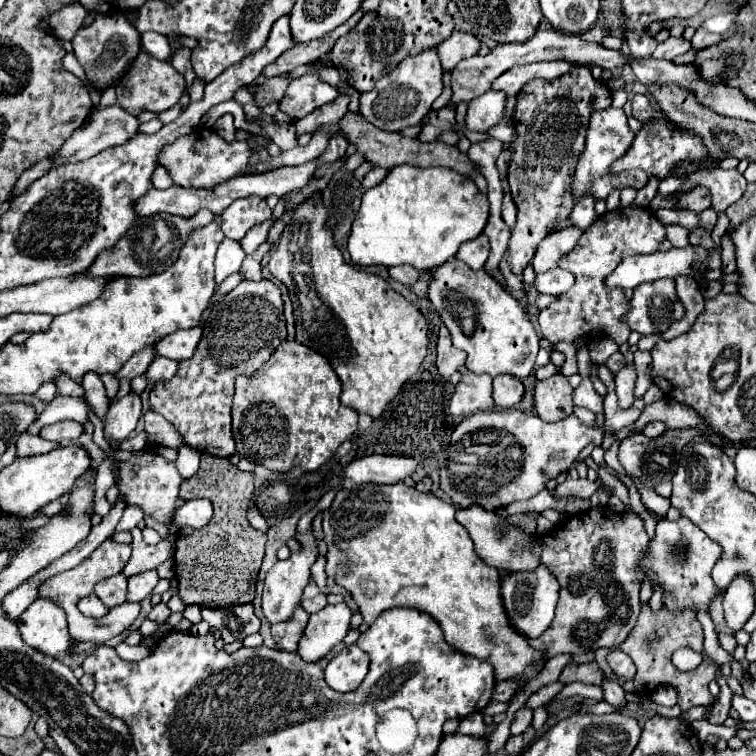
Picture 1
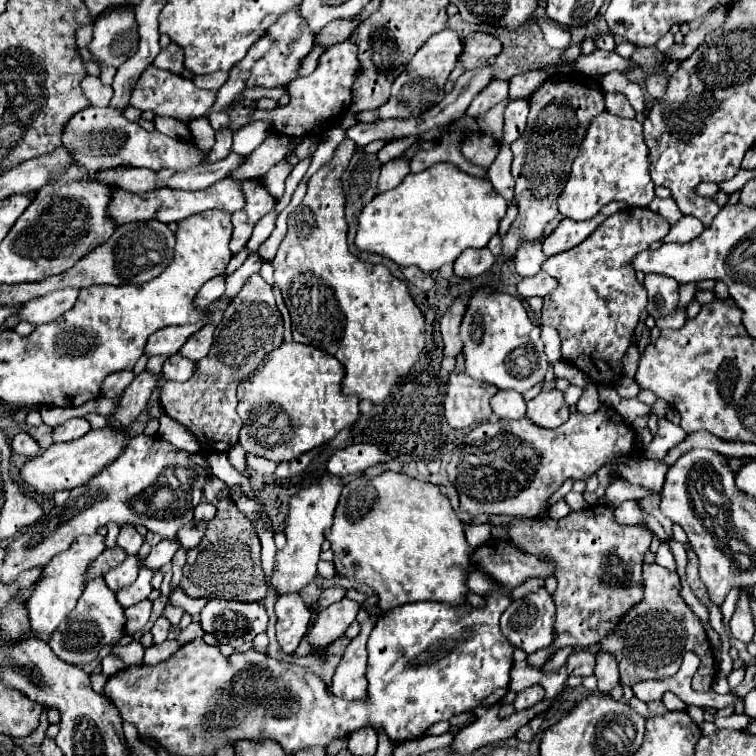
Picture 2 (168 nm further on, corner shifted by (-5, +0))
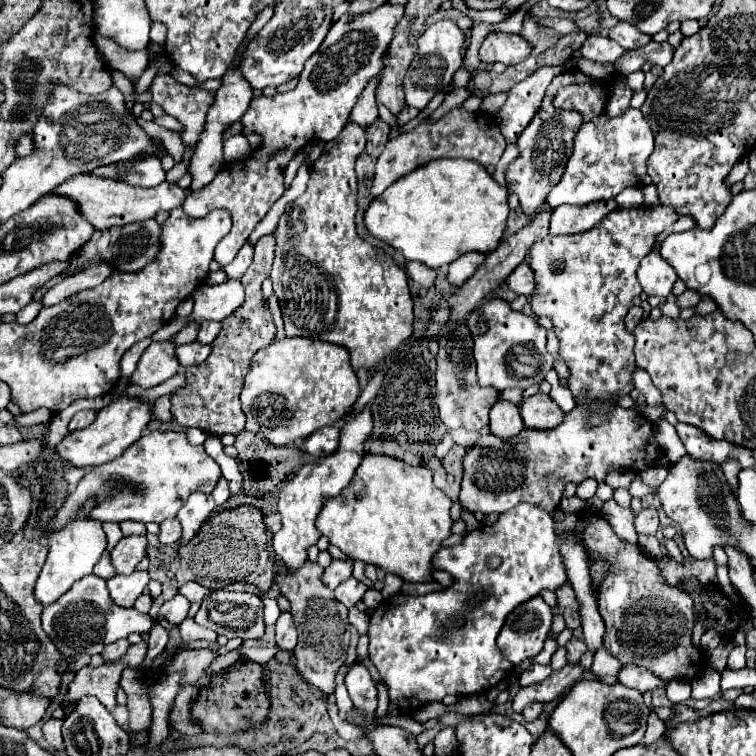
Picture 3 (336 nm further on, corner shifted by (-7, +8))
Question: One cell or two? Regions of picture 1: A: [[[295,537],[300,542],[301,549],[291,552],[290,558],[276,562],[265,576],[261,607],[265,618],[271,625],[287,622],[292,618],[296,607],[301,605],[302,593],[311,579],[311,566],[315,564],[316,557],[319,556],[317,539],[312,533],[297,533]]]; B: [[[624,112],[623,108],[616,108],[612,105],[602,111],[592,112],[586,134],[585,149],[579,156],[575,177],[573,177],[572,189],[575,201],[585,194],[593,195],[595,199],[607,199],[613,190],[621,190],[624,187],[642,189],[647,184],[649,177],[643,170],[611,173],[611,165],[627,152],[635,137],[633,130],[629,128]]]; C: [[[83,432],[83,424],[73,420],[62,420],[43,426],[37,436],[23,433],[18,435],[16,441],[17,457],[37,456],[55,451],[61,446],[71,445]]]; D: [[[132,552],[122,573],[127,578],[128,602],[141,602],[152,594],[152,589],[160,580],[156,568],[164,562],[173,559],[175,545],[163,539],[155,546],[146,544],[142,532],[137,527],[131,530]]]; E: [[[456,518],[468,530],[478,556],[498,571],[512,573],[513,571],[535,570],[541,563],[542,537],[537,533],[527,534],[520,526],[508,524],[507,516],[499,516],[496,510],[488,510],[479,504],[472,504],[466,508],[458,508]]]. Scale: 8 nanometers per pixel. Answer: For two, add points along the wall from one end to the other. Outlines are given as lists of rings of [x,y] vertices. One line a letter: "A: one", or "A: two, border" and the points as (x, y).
A: one
B: one
C: two, border (39, 436), (50, 440), (61, 445)
D: two, border (154, 569), (150, 568), (130, 575), (127, 578)
E: one

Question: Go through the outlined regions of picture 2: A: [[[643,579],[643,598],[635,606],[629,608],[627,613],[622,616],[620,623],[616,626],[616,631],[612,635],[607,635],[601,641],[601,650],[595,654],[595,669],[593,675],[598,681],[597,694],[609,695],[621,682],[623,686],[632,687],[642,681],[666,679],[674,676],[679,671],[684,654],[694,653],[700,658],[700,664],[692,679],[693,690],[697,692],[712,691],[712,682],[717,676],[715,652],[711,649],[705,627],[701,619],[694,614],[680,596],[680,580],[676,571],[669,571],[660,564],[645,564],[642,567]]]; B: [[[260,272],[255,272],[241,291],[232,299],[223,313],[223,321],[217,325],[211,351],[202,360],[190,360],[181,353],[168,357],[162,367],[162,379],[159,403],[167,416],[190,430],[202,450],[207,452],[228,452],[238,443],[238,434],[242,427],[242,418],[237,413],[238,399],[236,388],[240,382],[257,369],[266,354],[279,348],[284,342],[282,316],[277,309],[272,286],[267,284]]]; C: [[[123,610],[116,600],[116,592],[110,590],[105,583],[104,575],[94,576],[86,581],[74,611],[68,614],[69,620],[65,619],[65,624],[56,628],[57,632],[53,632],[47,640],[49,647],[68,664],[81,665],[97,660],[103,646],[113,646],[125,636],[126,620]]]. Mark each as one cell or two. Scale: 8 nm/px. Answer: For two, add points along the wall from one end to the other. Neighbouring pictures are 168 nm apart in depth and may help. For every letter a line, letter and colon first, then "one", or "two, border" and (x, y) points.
A: two, border (601, 649), (607, 651), (616, 661), (620, 681)
B: two, border (197, 361), (195, 370), (186, 380), (163, 381)
C: one

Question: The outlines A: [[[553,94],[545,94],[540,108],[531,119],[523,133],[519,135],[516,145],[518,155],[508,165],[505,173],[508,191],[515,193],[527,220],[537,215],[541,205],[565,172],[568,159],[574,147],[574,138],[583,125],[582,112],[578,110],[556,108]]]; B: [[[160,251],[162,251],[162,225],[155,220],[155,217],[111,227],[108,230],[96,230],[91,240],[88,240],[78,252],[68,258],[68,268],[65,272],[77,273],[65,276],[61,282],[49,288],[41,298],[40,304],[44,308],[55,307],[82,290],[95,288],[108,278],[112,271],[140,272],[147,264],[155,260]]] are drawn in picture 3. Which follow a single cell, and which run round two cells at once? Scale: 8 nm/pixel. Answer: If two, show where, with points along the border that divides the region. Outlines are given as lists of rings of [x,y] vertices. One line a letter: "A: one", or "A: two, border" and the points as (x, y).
A: one
B: two, border (112, 270), (105, 263), (101, 263), (77, 272)

